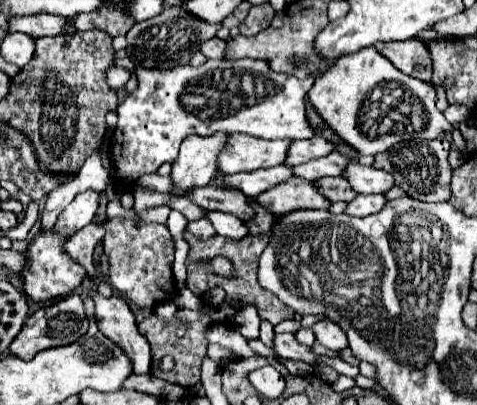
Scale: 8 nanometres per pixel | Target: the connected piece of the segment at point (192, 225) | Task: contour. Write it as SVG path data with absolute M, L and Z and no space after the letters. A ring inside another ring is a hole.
M200 218L200 220L192 220L192 222L188 222L186 230L188 230L192 236L200 238L200 240L212 238L212 236L216 234L216 232L214 232L214 226L210 224L210 220L208 220L208 218Z

